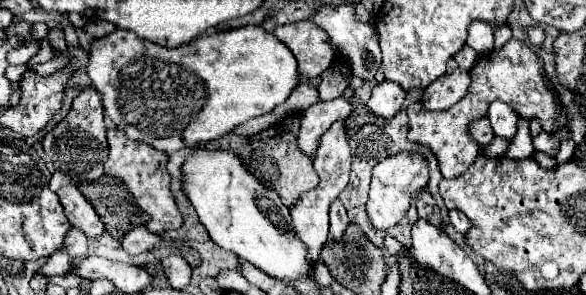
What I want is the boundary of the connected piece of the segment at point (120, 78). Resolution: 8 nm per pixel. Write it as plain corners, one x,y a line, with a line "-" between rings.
256,25
204,35
176,49
166,49
140,39
132,31
116,29
92,43
86,71
94,89
102,95
106,115
116,123
116,127
120,127
130,139
144,141
168,155
186,147
216,141
236,125
272,111
276,105
282,105
300,83
298,63
292,51
270,31

